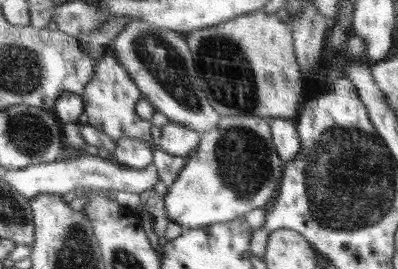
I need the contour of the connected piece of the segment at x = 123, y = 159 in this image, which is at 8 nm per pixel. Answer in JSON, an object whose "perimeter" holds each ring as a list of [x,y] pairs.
{"perimeter":[[[121,138],[115,142],[113,161],[131,168],[143,168],[153,163],[153,147],[140,139]]]}

